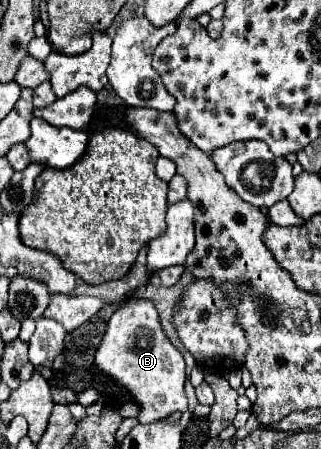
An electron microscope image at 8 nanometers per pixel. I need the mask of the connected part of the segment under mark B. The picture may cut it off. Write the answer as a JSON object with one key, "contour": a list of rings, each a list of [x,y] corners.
{"contour":[[[124,301],[108,321],[108,331],[96,351],[98,369],[124,387],[138,405],[138,421],[152,423],[170,413],[180,411],[184,423],[190,421],[190,411],[184,395],[184,359],[178,349],[164,337],[158,311],[148,301]]]}

